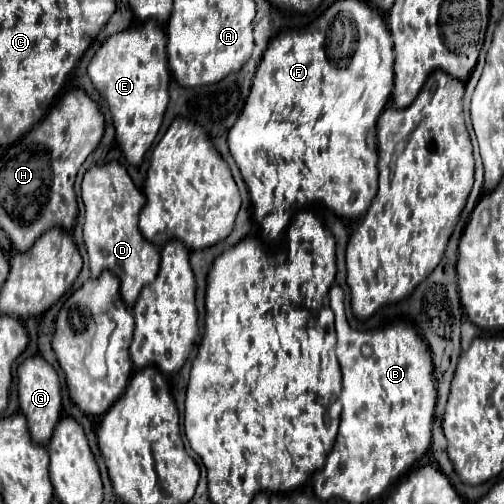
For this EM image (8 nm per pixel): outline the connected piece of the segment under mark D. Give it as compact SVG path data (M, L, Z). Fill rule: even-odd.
M109 161L103 165L95 165L91 167L81 181L81 199L85 205L85 225L83 225L83 243L87 249L87 257L89 257L89 269L91 269L91 277L97 277L103 269L113 271L115 275L119 275L121 279L121 295L123 301L133 307L135 301L139 299L139 293L143 287L147 287L151 281L155 281L155 273L159 271L159 251L157 247L147 241L137 227L137 219L139 219L139 211L143 207L143 193L135 187L135 183L131 181L131 177L127 175L127 171L123 169L123 165L119 161Z

